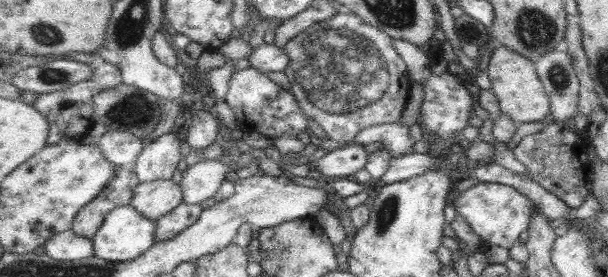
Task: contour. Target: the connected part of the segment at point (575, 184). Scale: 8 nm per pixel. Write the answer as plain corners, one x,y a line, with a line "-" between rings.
546,120
542,130
522,137
512,152
514,158
526,167
528,178
576,209
590,193
592,170
587,160
589,148
588,140
575,133
572,124
557,125

